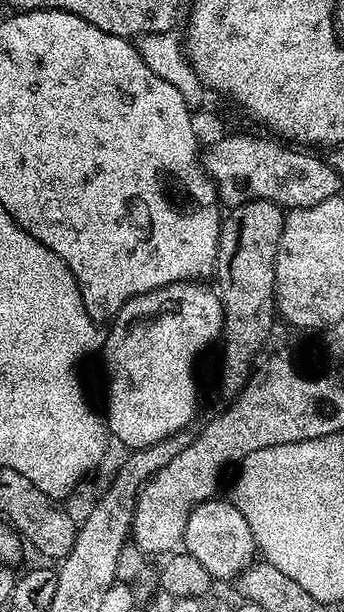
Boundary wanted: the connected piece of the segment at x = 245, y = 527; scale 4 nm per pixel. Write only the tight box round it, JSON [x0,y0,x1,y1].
[182,497,257,580]

